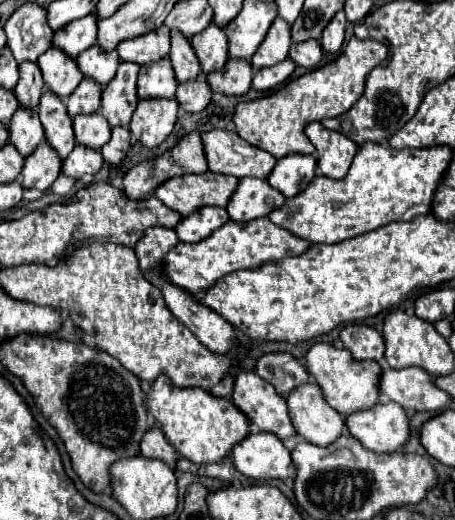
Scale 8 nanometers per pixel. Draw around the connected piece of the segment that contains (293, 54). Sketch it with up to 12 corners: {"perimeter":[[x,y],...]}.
{"perimeter":[[317,40],[297,42],[289,58],[297,66],[313,70],[321,62],[321,44]]}

